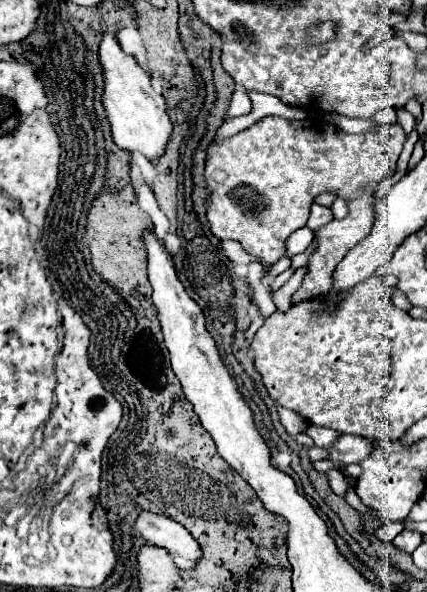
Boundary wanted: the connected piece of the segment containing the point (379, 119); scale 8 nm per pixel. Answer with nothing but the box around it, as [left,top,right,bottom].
[369,109,398,125]

